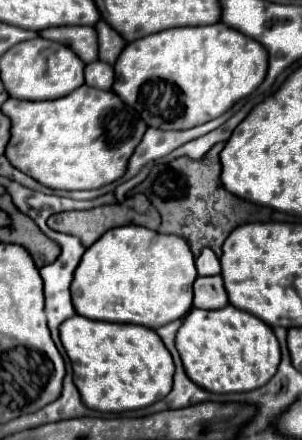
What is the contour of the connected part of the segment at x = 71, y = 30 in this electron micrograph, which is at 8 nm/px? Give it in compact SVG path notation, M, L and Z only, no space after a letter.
M59 26L45 28L39 32L41 38L65 44L71 48L85 64L97 60L97 34L91 26Z

